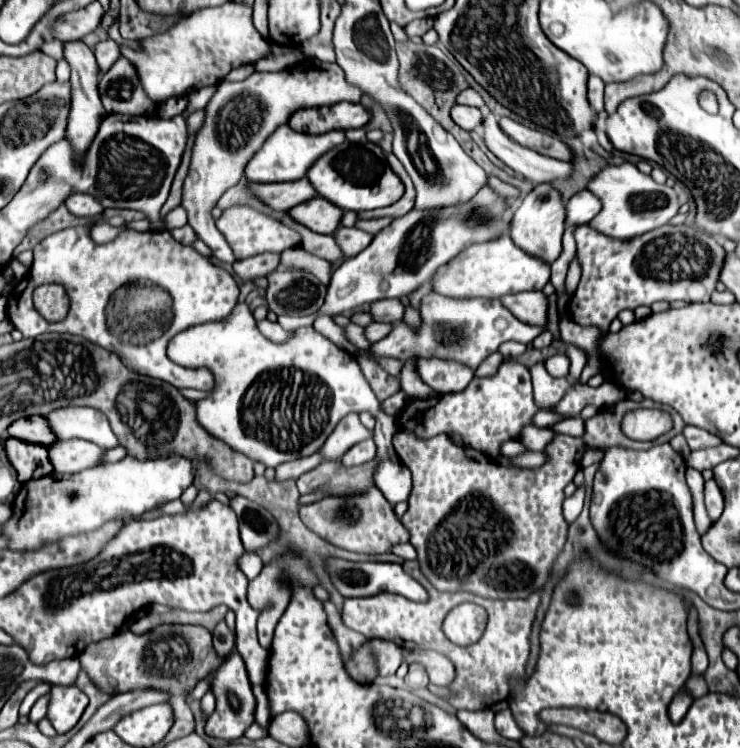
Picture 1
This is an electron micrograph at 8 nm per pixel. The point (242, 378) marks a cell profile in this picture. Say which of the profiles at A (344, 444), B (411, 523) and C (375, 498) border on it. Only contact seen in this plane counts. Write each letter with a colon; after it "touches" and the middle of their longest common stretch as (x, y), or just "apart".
A: touches (336, 425)
B: touches (402, 463)
C: touches (383, 495)

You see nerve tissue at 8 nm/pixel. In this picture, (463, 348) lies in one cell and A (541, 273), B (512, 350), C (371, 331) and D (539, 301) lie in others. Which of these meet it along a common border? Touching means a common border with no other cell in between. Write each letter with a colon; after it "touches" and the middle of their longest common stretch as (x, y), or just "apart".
A: touches (465, 298)
B: touches (511, 340)
C: touches (383, 337)
D: touches (517, 317)

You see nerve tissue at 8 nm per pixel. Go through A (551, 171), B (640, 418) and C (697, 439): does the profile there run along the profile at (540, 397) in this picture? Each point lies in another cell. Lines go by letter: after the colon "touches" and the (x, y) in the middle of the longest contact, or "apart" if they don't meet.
A: apart
B: apart
C: apart

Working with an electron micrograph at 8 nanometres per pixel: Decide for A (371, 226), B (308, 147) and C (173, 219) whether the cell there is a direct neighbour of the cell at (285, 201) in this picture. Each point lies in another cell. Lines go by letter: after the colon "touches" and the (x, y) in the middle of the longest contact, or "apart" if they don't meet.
A: apart
B: touches (278, 181)
C: apart

